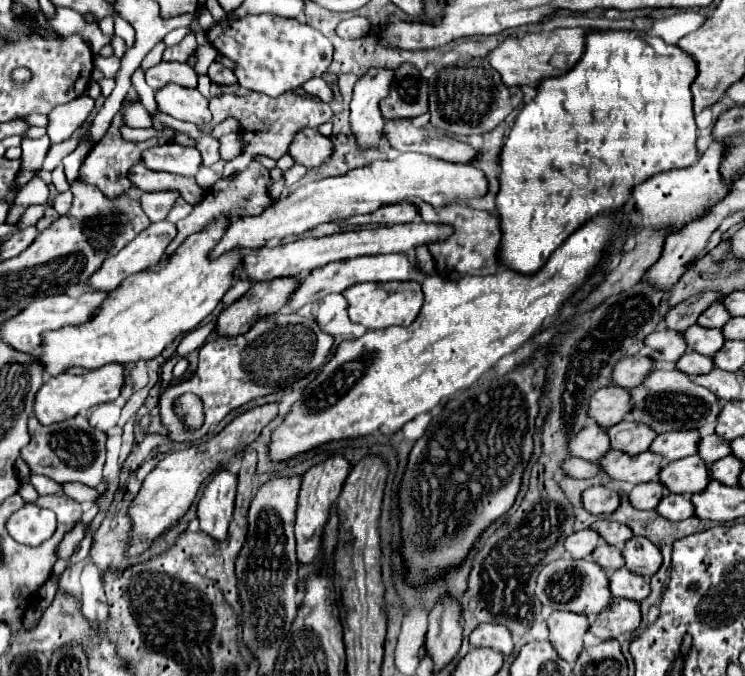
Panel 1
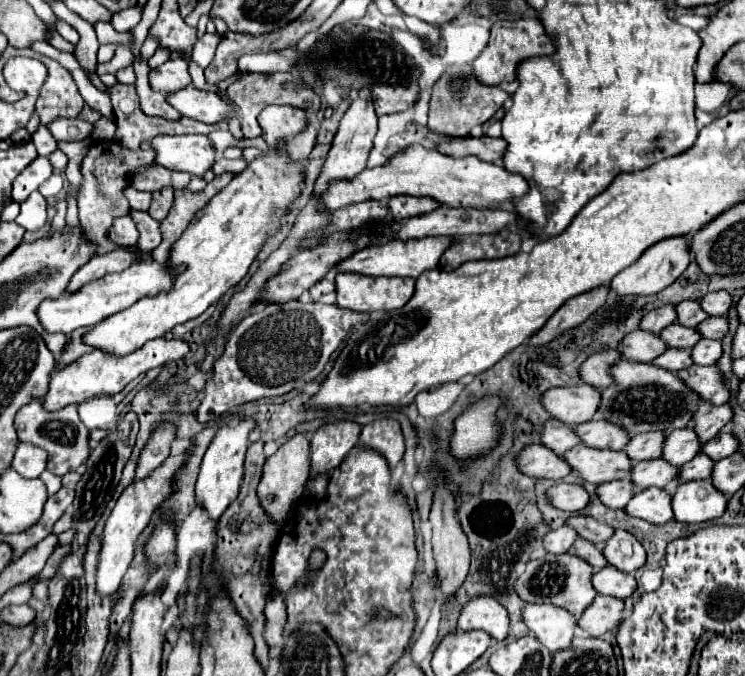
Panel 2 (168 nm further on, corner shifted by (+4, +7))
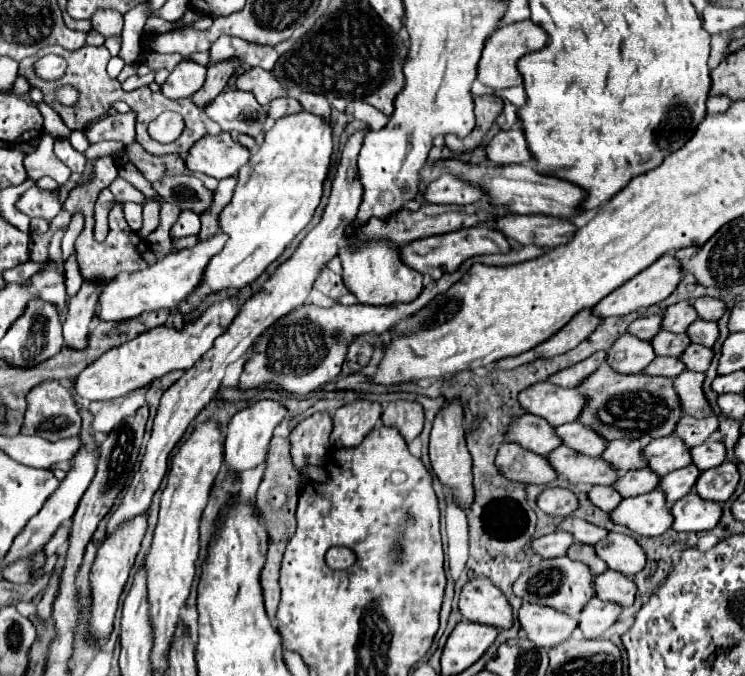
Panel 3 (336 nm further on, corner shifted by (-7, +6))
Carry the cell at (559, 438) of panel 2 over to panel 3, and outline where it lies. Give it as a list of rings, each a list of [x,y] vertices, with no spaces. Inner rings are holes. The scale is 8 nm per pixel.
[[[525,414],[511,424],[507,430],[507,442],[517,442],[523,448],[543,456],[563,446],[559,444],[559,436],[555,436],[555,428],[547,424],[547,420],[533,414]]]

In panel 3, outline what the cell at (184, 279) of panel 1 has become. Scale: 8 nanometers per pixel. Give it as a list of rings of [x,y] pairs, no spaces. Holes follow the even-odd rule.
[[[303,110],[279,118],[273,124],[263,146],[239,170],[235,194],[219,214],[219,232],[229,236],[227,244],[211,258],[207,272],[203,272],[203,284],[199,284],[179,308],[173,308],[171,314],[181,314],[185,318],[201,306],[205,296],[227,288],[245,288],[283,254],[287,244],[311,222],[319,206],[331,152],[331,124],[315,114]]]

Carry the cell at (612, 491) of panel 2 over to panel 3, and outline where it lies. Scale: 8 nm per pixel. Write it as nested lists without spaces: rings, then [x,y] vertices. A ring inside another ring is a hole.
[[[593,486],[589,490],[589,500],[605,512],[613,512],[623,500],[623,496],[619,496],[619,492],[613,486]]]

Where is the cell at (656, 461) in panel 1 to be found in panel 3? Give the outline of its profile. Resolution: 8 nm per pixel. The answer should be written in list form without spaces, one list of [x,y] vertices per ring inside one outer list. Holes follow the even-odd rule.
[[[557,448],[549,454],[549,464],[563,474],[571,484],[615,484],[619,480],[619,472],[603,460],[593,456],[583,456],[579,452],[571,452],[571,448]]]

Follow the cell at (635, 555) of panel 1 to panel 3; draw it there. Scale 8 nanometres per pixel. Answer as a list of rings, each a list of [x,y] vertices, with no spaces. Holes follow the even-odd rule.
[[[611,532],[607,538],[595,544],[595,550],[601,560],[607,562],[611,570],[623,572],[627,576],[635,576],[645,568],[647,556],[645,550],[637,544],[635,538],[627,534]]]

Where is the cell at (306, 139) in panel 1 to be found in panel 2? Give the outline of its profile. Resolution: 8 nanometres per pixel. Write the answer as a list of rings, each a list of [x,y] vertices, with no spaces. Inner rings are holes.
[[[268,105],[258,115],[258,121],[262,127],[262,139],[272,145],[276,143],[276,139],[288,139],[298,135],[308,123],[308,113],[300,107]]]

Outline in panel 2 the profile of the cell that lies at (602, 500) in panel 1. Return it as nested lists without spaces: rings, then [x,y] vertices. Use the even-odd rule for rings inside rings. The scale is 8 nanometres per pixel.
[[[556,483],[546,491],[546,499],[552,507],[568,513],[582,511],[588,505],[588,493],[580,485]]]

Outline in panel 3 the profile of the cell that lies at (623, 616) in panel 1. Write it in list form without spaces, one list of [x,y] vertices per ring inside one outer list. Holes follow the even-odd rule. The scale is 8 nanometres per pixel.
[[[593,598],[591,604],[587,604],[579,618],[579,628],[585,638],[599,638],[609,626],[619,618],[621,614],[619,604],[611,604],[609,600]]]

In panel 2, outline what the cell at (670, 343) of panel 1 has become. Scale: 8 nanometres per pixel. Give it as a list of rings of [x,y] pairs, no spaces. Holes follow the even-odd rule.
[[[640,329],[624,335],[620,345],[622,359],[638,361],[638,363],[652,363],[664,351],[666,351],[666,343],[660,341],[658,335]]]

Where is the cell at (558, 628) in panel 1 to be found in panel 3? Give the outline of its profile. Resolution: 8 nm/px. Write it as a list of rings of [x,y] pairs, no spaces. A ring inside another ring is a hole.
[[[523,602],[519,610],[521,628],[527,632],[527,638],[543,648],[553,648],[555,644],[565,642],[577,630],[577,620],[565,612]]]

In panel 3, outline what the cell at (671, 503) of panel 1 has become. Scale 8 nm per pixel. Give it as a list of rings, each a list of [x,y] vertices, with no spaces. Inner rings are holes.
[[[657,488],[653,492],[625,498],[613,512],[611,520],[627,526],[629,530],[643,536],[659,536],[671,528],[671,506]]]

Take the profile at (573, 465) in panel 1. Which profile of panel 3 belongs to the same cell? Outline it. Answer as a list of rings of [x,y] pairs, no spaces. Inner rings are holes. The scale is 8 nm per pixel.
[[[503,444],[495,464],[499,472],[503,472],[503,476],[513,482],[549,484],[557,480],[557,472],[551,468],[551,464],[547,464],[545,456],[527,452],[525,448],[519,448],[519,444]]]

